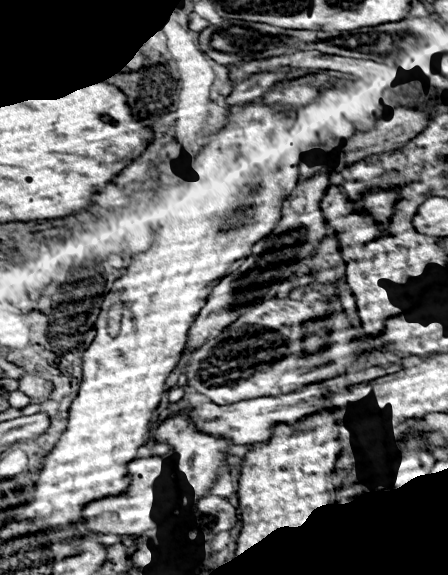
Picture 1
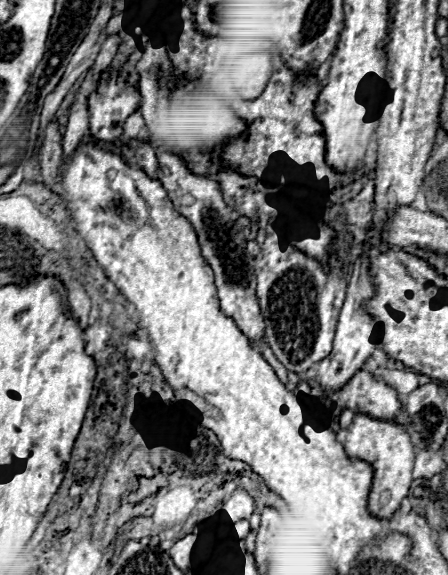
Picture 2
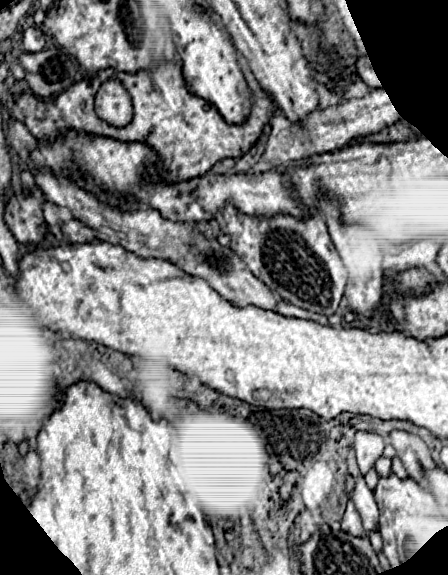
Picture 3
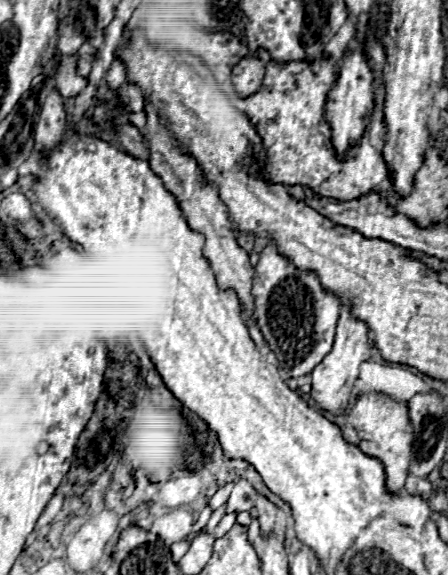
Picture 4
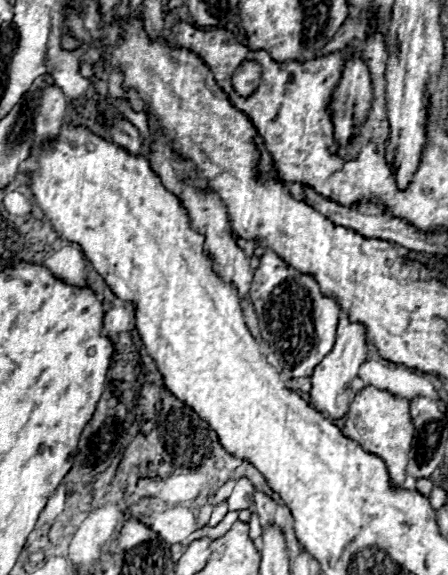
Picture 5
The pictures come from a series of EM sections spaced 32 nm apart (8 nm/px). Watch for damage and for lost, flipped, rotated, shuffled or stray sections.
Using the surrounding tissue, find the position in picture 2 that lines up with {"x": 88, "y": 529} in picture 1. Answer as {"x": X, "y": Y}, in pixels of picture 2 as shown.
{"x": 387, "y": 522}

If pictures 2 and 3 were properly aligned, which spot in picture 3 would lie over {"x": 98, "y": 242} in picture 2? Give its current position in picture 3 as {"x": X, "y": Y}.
{"x": 97, "y": 329}

